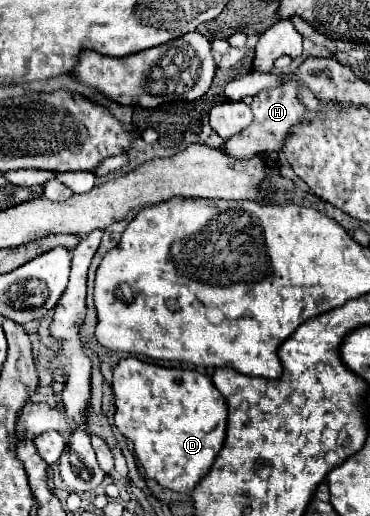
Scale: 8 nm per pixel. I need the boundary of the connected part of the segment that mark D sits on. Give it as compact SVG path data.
M124 358L114 368L114 422L118 430L134 444L134 456L138 464L146 470L146 476L156 480L160 486L190 496L196 484L210 472L222 444L226 438L228 404L226 398L216 390L212 380L194 370L164 368L156 364L142 362L138 358Z

